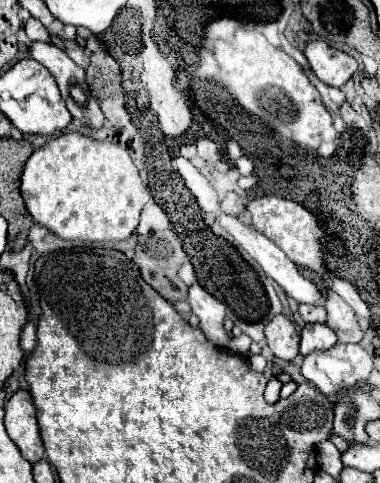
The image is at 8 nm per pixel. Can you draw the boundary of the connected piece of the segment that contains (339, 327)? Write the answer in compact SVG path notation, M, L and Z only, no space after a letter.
M328 290L328 298L326 298L326 324L336 332L338 342L352 342L358 344L362 340L362 332L360 326L356 322L354 310L334 292Z

